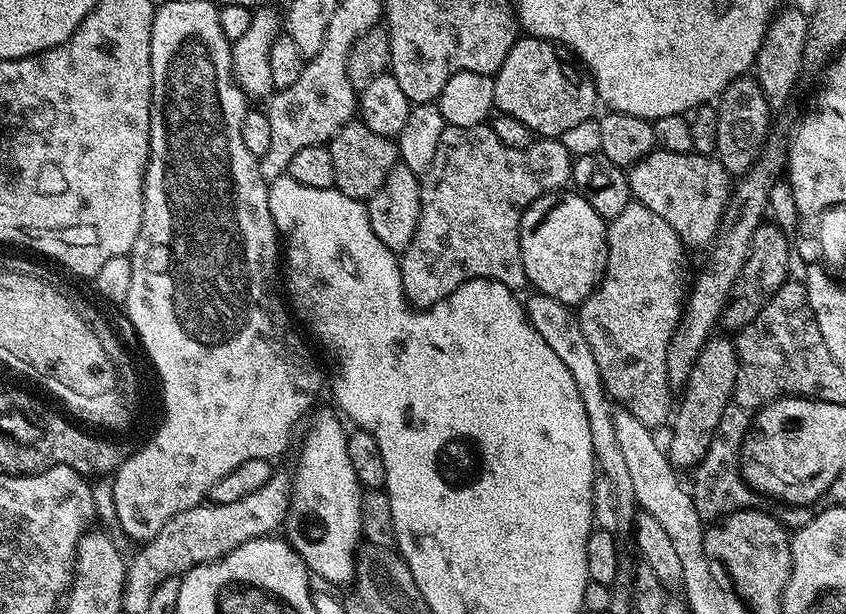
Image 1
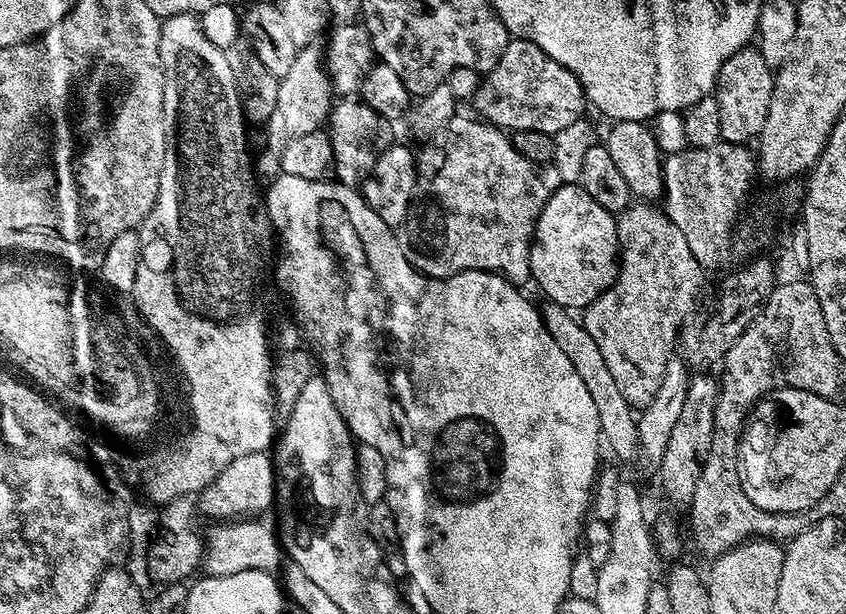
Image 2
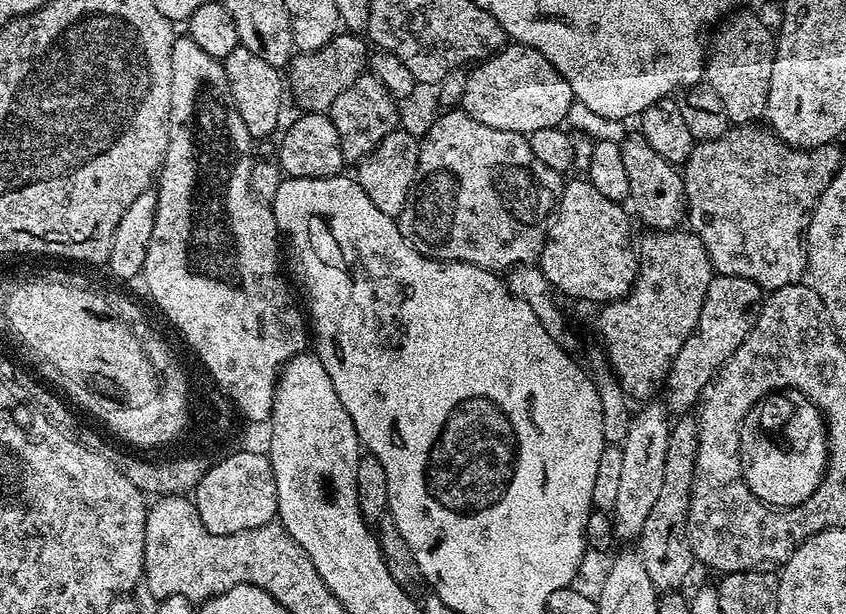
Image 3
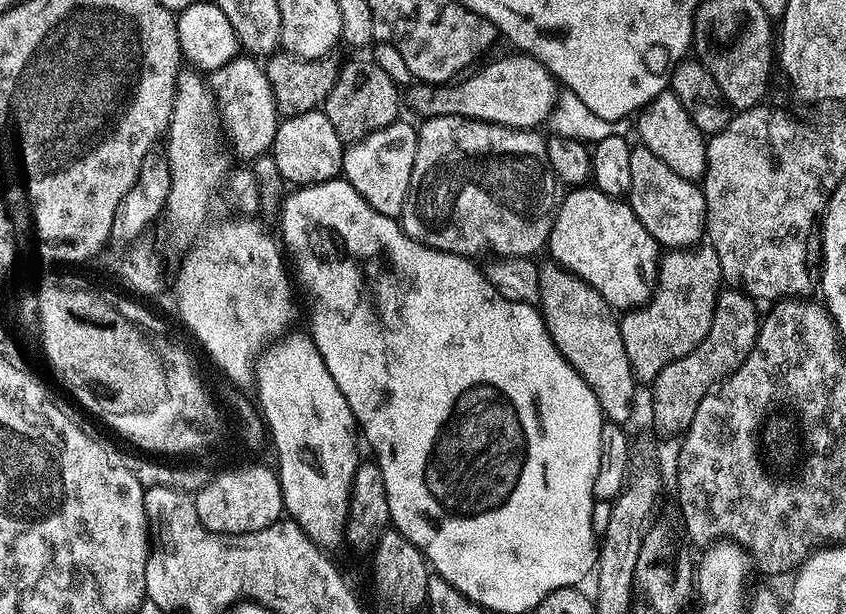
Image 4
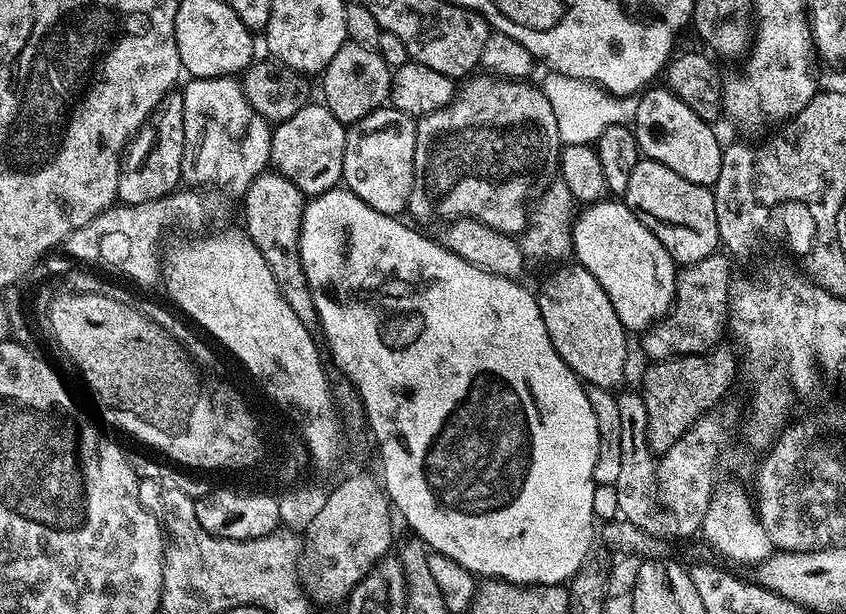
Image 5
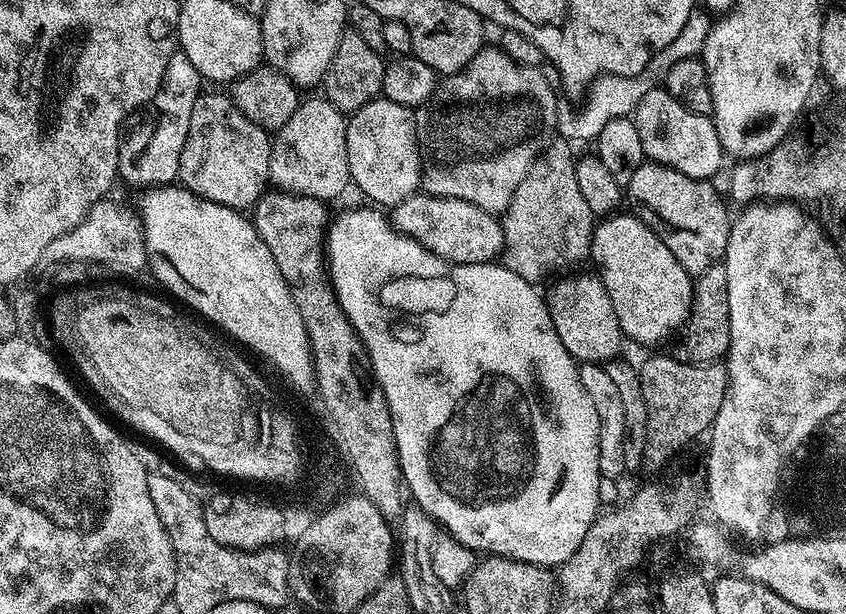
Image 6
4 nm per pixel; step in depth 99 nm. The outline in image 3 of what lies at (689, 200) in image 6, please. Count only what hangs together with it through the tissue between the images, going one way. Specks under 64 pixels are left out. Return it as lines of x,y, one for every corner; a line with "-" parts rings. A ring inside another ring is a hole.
632,130
619,141
622,150
622,163
626,166
626,174
630,178
628,200
632,204
631,211
648,230
667,232
676,230
685,223
686,201
684,198
684,178
678,171
677,165
666,162
666,158
659,156
650,142
639,130

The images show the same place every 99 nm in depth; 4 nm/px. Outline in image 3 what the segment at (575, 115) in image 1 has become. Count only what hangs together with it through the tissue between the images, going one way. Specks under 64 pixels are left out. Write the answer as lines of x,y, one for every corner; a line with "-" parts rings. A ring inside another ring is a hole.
512,42
501,48
499,52
479,61
469,71
466,88
458,104
467,116
482,122
482,126
527,134
543,128
561,127
568,119
568,111
572,103
574,97
570,90
570,82
566,82
566,78
562,78
562,74
554,70
552,63
538,50
525,44

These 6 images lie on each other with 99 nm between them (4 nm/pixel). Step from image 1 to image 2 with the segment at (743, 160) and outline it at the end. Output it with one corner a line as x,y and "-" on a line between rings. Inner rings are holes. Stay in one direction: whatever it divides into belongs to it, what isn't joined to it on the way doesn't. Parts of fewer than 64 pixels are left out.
759,47
742,48
722,62
714,95
718,102
720,139
723,143
747,145
748,140
755,141
759,137
762,126
766,126
766,114
770,110
775,85
774,68
767,64

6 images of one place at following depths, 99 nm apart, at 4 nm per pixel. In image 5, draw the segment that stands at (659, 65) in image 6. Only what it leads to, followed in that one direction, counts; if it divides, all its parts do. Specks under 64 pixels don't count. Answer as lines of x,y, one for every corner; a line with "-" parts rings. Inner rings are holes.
551,70
545,73
542,90
546,94
546,102
550,102
550,110
554,110
561,145
592,144
600,137
602,130
606,130
606,126
631,125
634,114
638,114
635,95
614,96
589,80
570,78
570,74

